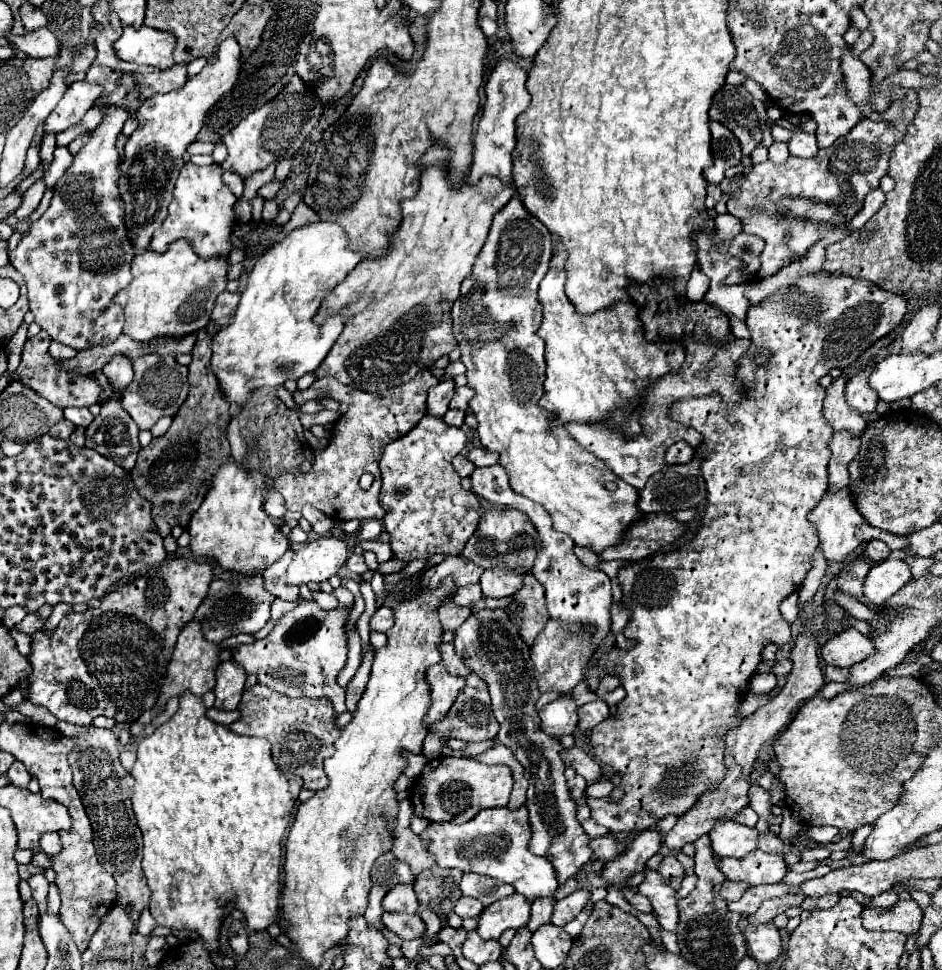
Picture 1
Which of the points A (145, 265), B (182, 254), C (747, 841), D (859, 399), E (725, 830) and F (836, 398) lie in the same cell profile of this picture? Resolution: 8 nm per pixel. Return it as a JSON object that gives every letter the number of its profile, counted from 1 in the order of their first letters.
{"A":1,"B":1,"C":2,"D":3,"E":2,"F":4}

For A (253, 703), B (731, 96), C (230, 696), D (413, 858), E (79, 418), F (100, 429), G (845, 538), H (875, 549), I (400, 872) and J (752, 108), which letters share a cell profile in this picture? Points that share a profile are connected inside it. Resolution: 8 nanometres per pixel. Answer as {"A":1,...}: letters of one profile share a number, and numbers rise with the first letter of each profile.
{"A":1,"B":2,"C":3,"D":4,"E":5,"F":6,"G":7,"H":8,"I":9,"J":2}

